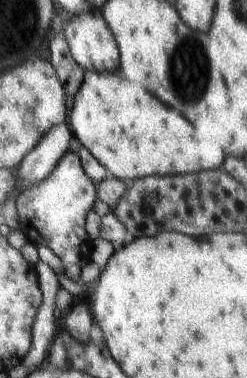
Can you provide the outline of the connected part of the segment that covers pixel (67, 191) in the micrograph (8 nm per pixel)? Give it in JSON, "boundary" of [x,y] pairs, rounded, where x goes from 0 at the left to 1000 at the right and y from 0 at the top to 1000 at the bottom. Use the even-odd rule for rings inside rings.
{"boundary":[[[283,394],[178,481],[97,503],[65,529],[77,606],[121,643],[194,651],[251,690],[283,741],[324,743],[332,709],[368,693],[372,632],[348,611],[348,571],[393,526],[389,489],[340,455],[312,405]]]}

